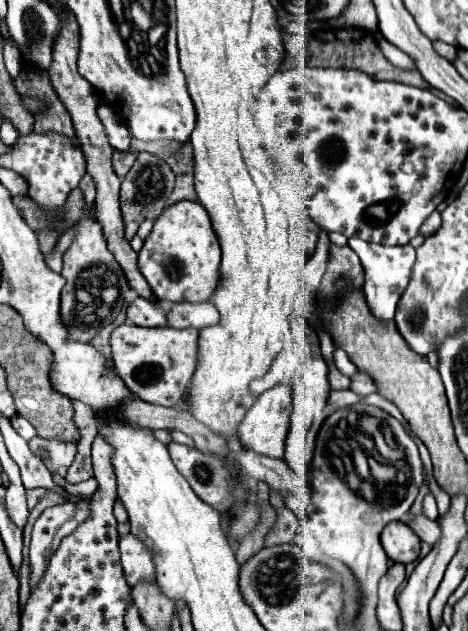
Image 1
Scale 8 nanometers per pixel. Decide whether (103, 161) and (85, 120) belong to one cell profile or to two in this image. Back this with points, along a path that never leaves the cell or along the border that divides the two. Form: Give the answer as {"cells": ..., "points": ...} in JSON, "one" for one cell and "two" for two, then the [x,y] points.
{"cells":"one","points":[[106,155]]}

